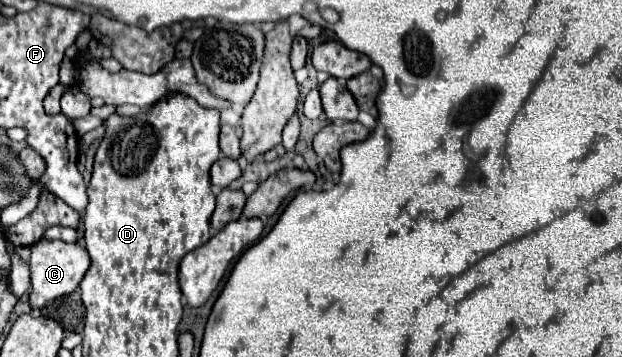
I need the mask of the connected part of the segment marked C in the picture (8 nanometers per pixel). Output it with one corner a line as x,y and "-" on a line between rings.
39,240
37,244
33,244
31,246
31,260
29,260
29,266
31,266
29,306
31,308
45,308
47,304
55,302
57,298
75,292
81,278
89,270
89,264
91,264
89,254
79,244
67,244
61,240
55,240
55,242

